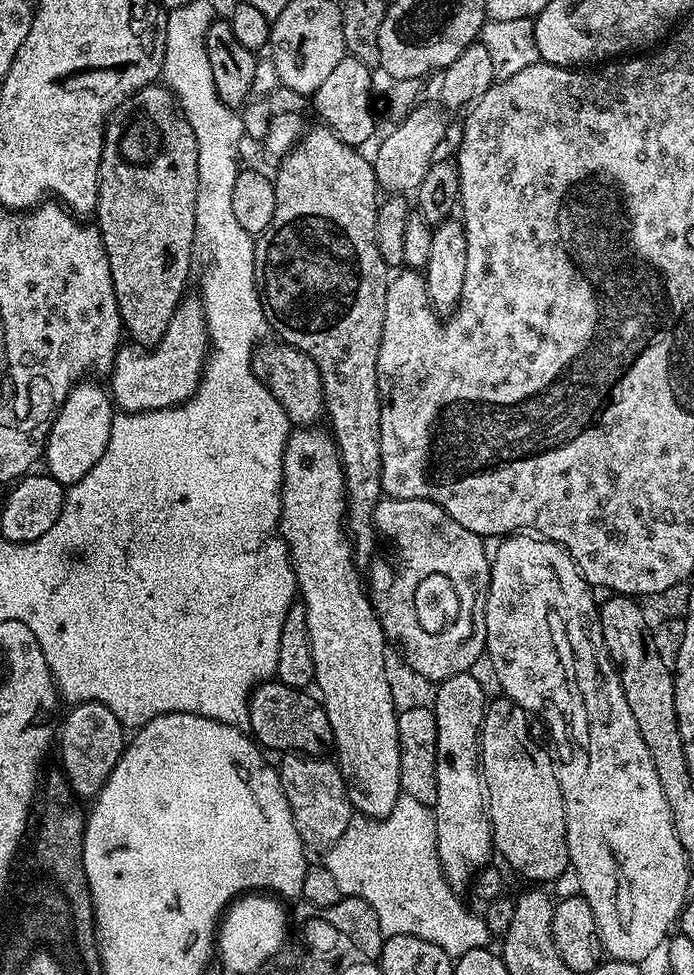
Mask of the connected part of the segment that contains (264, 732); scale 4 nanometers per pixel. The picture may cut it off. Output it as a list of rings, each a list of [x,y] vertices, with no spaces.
[[[273,678],[257,686],[248,700],[248,728],[261,749],[277,748],[277,753],[289,750],[305,752],[307,756],[327,757],[334,748],[334,730],[323,703],[311,691],[291,688]]]

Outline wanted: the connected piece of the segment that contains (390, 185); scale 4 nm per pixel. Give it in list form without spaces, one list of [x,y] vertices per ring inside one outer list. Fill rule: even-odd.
[[[417,106],[403,117],[403,120],[376,148],[372,169],[376,172],[376,183],[388,194],[412,194],[426,178],[433,160],[437,159],[440,143],[444,140],[445,113],[439,107]],[[440,112],[441,113],[440,113]],[[444,115],[444,116],[443,116]]]

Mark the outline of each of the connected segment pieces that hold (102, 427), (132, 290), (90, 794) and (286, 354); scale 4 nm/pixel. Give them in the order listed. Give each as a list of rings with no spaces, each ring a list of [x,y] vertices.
[[[81,382],[73,388],[64,405],[60,407],[60,412],[52,423],[48,441],[44,443],[42,464],[48,467],[45,468],[47,475],[54,477],[58,483],[65,486],[77,484],[82,477],[90,474],[94,462],[98,462],[98,458],[102,458],[102,454],[106,454],[106,442],[110,442],[110,426],[112,425],[112,417],[114,415],[113,401],[105,389],[103,392],[98,385],[88,383],[92,382]]]
[[[159,83],[147,84],[140,88],[132,96],[126,97],[116,107],[104,129],[104,145],[102,146],[102,158],[100,159],[100,185],[98,186],[98,198],[96,199],[96,211],[94,213],[95,227],[100,229],[102,246],[106,250],[106,258],[110,262],[110,274],[114,282],[114,298],[118,302],[120,322],[125,333],[128,332],[133,341],[140,346],[151,346],[158,343],[162,334],[166,334],[166,328],[170,326],[170,320],[174,318],[177,306],[185,299],[184,287],[188,284],[188,271],[192,268],[192,244],[196,239],[196,195],[198,194],[198,138],[194,138],[194,130],[190,130],[190,122],[186,122],[183,112],[180,111],[175,96],[167,88]]]
[[[82,700],[71,705],[68,713],[63,713],[62,719],[58,724],[58,748],[60,744],[60,764],[64,777],[68,780],[68,785],[72,788],[73,794],[81,801],[91,801],[102,790],[106,778],[118,766],[118,758],[124,753],[126,743],[126,729],[123,724],[114,718],[114,710],[102,706],[102,702],[93,700]]]
[[[264,342],[254,353],[252,368],[256,376],[264,381],[264,385],[278,398],[282,410],[286,410],[289,420],[296,426],[312,426],[317,423],[319,416],[325,415],[324,387],[318,374],[318,366],[314,358],[310,358],[302,350],[283,342],[268,344]]]

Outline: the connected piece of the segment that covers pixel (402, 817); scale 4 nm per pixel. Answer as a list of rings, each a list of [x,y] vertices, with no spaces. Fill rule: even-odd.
[[[401,795],[400,801],[386,818],[370,820],[367,816],[353,815],[352,821],[346,826],[346,834],[338,838],[330,851],[323,853],[322,863],[326,870],[330,870],[334,882],[338,882],[341,896],[362,898],[362,902],[370,902],[370,906],[374,906],[374,914],[378,914],[378,926],[382,926],[385,938],[422,938],[426,942],[434,942],[434,946],[453,958],[466,954],[466,950],[489,947],[490,935],[486,922],[460,901],[461,893],[451,888],[444,876],[436,845],[436,813],[429,805]]]

